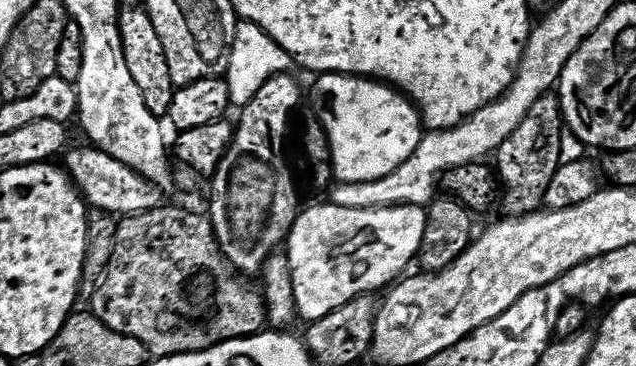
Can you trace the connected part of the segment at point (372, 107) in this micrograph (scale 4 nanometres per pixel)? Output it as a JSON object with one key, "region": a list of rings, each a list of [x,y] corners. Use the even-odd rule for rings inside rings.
{"region":[[[323,73],[318,76],[315,88],[309,91],[309,103],[313,106],[313,113],[321,121],[325,133],[329,137],[331,146],[331,164],[335,170],[336,180],[342,183],[373,182],[379,178],[388,177],[405,161],[412,157],[418,143],[424,137],[423,120],[419,118],[419,111],[406,95],[395,90],[394,87],[365,79],[354,75],[332,75]]]}

